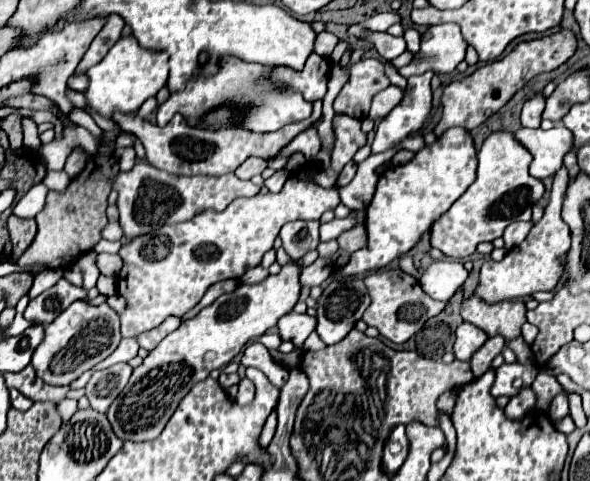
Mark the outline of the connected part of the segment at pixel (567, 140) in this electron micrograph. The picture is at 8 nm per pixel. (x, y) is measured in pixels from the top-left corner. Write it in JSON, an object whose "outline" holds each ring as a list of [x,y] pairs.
{"outline":[[[555,125],[553,129],[527,129],[521,127],[513,133],[521,145],[531,149],[533,161],[529,165],[531,177],[545,179],[555,175],[555,171],[563,165],[563,155],[573,149],[573,133],[563,125]]]}

